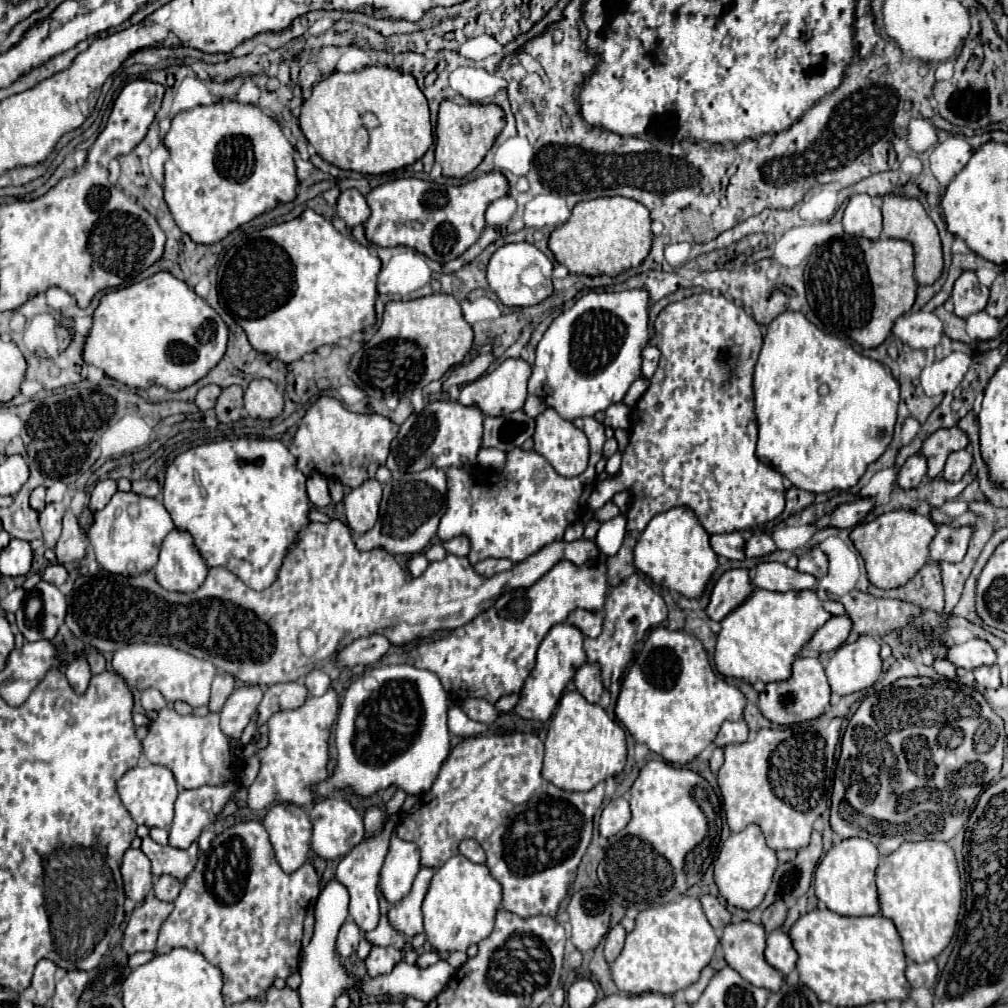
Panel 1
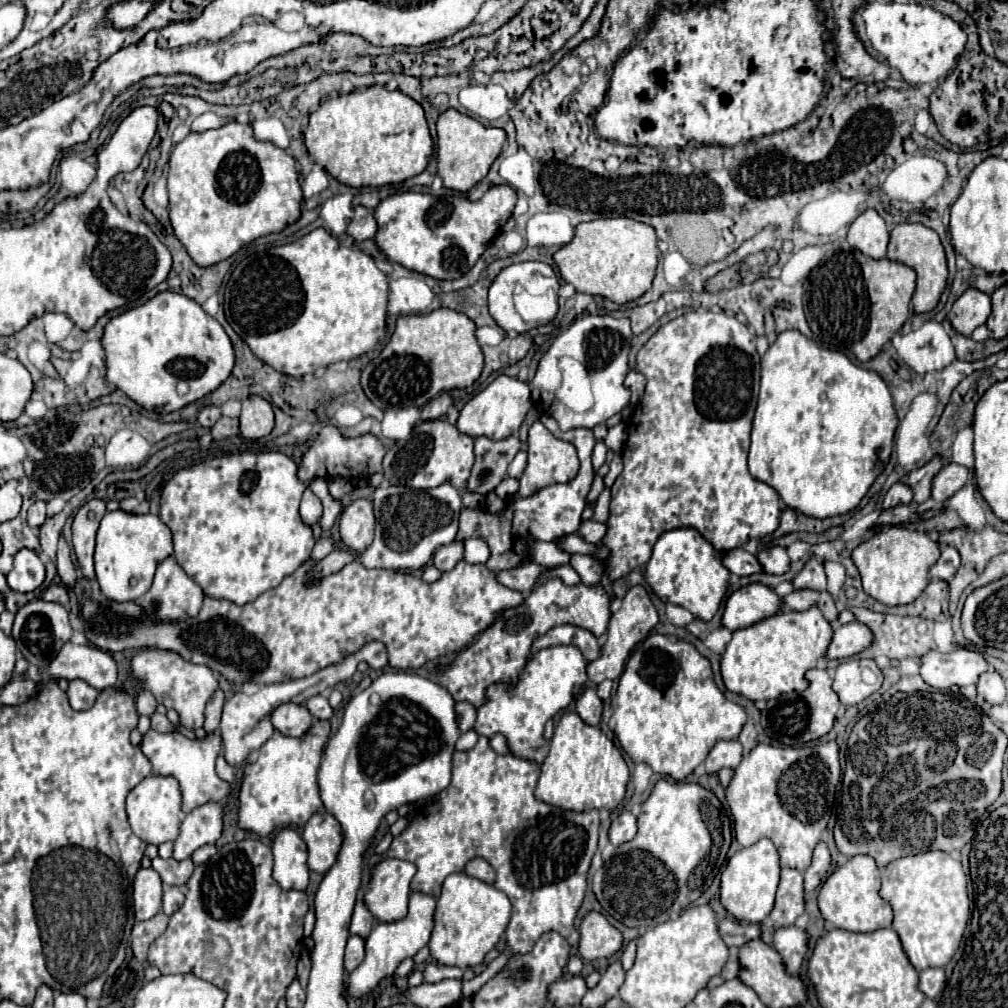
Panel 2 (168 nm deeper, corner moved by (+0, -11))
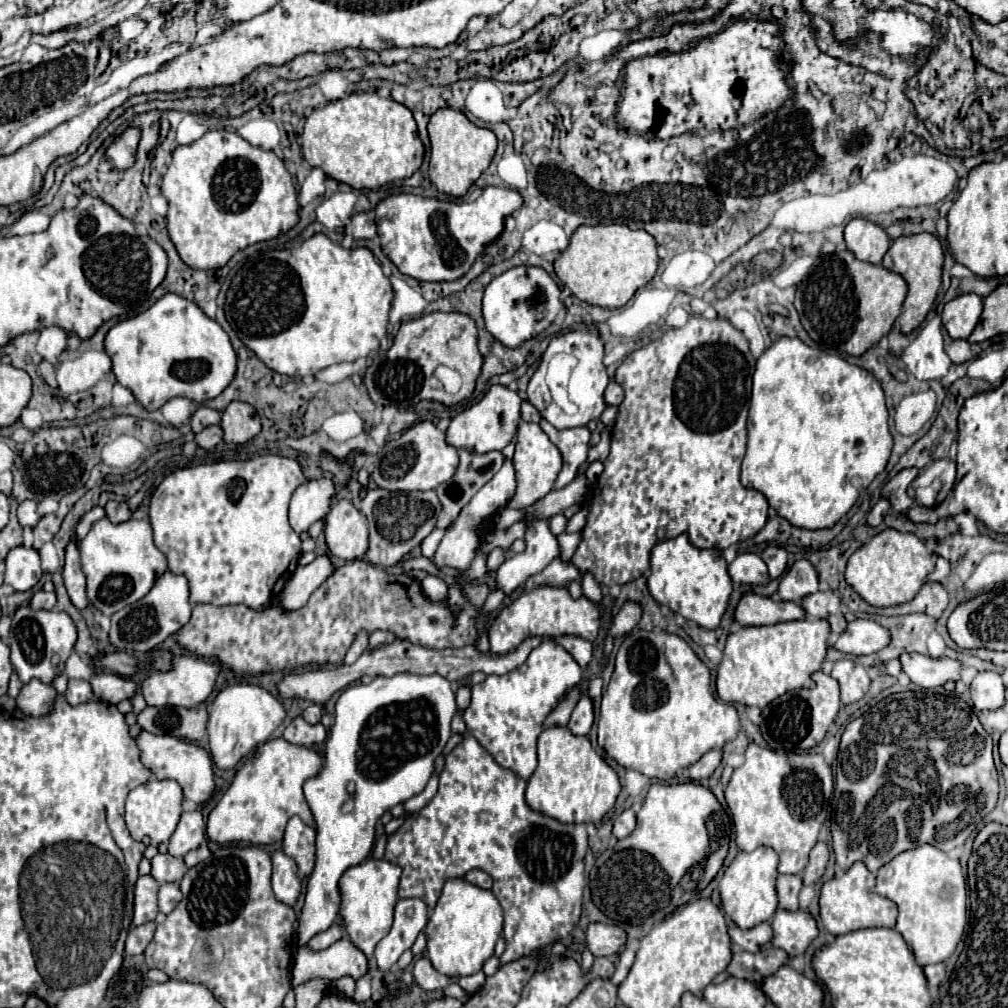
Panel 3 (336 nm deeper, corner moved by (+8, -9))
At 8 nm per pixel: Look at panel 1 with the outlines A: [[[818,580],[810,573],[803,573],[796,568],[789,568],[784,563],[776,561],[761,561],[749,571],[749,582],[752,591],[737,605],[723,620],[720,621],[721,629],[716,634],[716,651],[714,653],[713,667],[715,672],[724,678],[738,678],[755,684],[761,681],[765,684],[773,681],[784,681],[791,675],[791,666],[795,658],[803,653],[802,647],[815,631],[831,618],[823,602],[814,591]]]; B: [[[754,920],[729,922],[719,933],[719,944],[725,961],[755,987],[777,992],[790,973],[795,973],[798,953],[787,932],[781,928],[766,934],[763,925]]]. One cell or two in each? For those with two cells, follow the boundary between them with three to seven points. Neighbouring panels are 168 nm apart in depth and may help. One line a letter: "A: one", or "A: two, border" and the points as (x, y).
A: two, border (752, 588), (756, 586), (776, 591), (803, 588), (813, 590)
B: two, border (766, 934), (763, 950), (764, 958), (785, 978)

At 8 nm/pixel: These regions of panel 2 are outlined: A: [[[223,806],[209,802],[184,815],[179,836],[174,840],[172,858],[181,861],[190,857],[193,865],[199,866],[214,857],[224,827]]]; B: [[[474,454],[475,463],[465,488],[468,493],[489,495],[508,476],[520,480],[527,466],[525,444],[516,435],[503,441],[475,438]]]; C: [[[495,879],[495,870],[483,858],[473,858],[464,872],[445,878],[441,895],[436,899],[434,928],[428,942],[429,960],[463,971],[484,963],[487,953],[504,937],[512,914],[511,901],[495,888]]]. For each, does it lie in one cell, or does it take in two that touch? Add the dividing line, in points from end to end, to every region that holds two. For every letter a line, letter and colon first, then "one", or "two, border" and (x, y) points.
A: two, border (216, 845), (212, 843), (201, 845), (189, 856)
B: two, border (524, 448), (508, 464), (508, 475)
C: two, border (464, 872), (479, 880), (493, 885)

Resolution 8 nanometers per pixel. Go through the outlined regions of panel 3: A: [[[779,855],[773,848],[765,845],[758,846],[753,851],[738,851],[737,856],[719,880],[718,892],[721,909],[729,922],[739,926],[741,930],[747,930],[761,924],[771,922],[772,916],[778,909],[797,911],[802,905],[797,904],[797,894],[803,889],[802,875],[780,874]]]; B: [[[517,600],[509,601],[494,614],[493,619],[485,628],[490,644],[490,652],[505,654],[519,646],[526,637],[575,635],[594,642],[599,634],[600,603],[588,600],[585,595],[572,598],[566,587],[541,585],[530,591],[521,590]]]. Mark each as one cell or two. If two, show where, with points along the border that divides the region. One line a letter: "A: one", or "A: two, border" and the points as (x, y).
A: two, border (778, 873), (775, 878), (778, 908)
B: one

